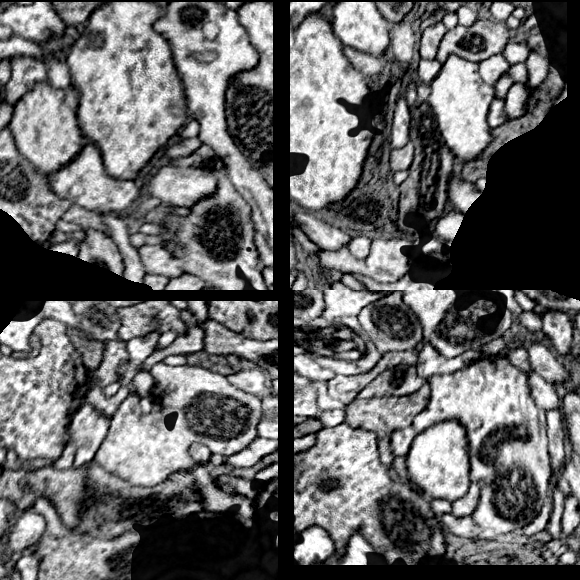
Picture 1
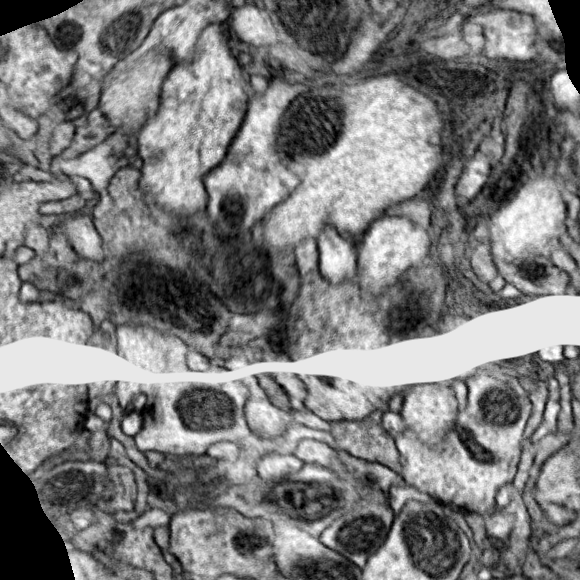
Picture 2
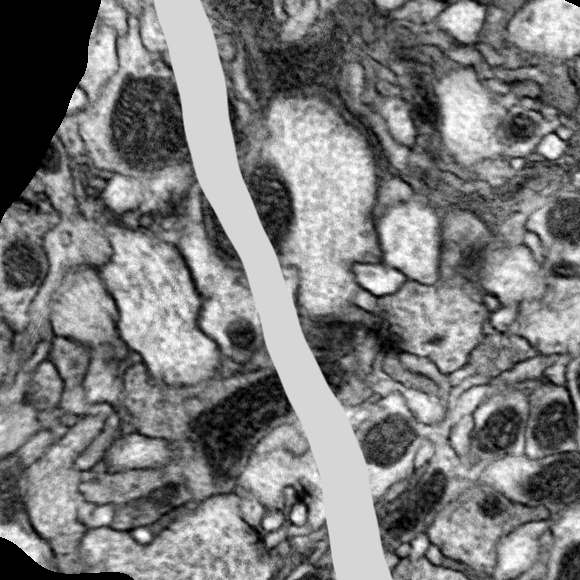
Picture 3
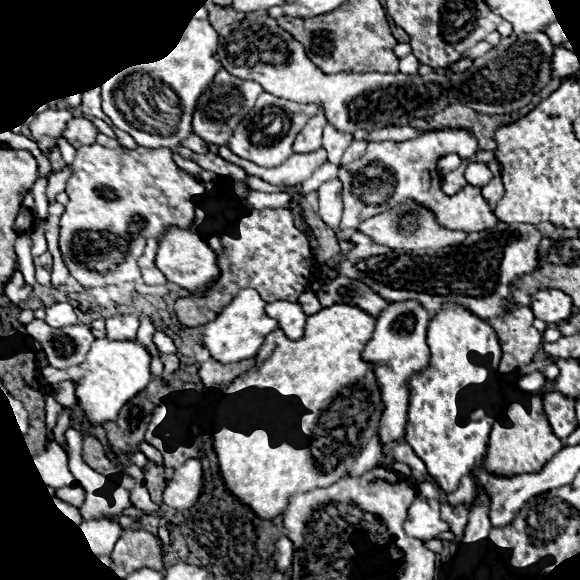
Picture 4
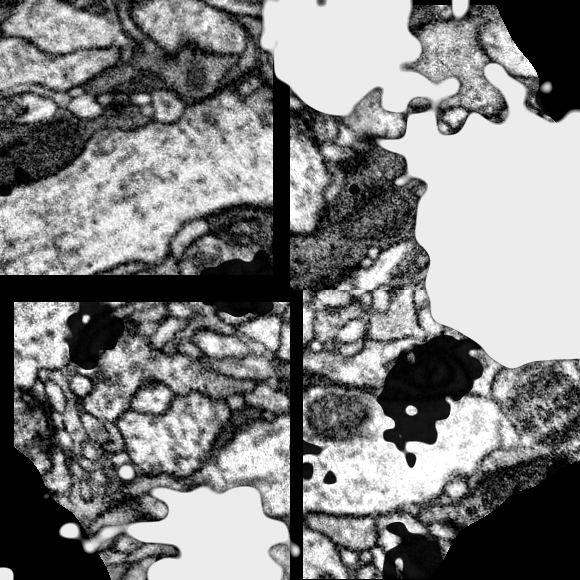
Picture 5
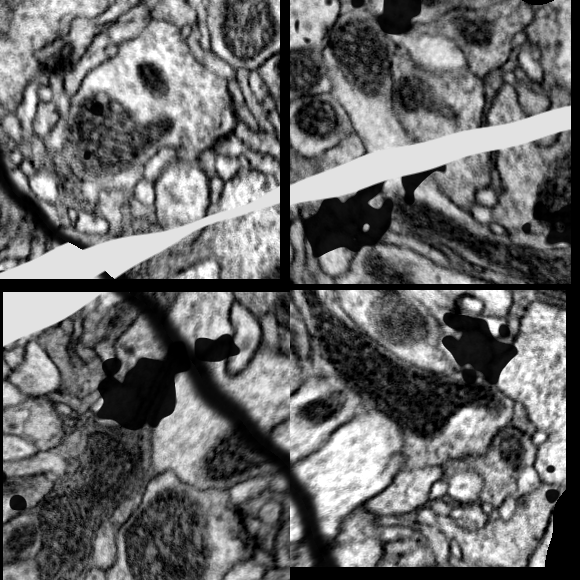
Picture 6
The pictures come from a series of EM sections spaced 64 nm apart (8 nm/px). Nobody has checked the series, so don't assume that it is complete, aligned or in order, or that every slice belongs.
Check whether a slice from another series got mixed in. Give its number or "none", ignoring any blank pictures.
5

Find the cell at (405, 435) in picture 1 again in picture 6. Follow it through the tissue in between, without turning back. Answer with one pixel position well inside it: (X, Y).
(226, 167)

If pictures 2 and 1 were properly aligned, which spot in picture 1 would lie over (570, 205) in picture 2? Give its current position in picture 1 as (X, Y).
(488, 118)

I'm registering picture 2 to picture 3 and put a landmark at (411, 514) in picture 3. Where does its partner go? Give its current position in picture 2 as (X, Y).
(173, 487)

